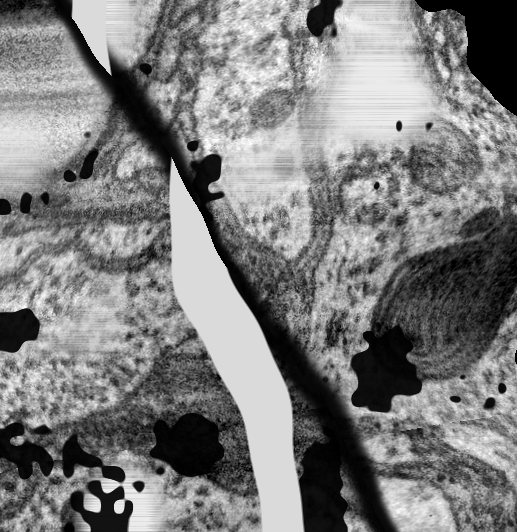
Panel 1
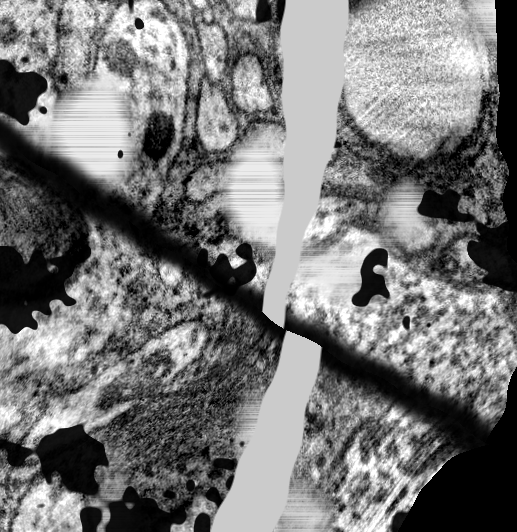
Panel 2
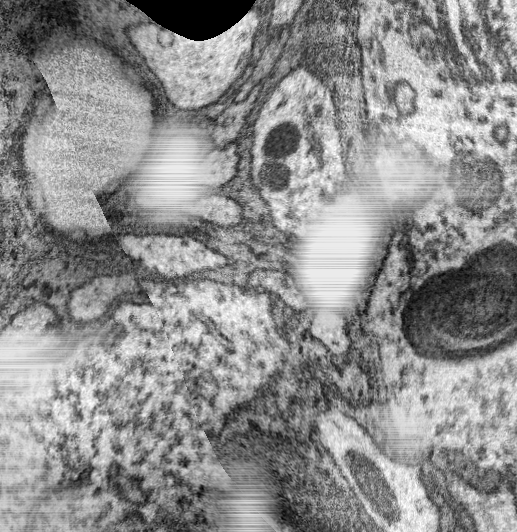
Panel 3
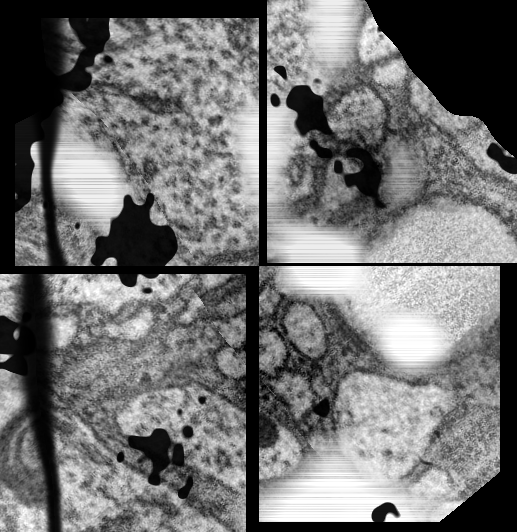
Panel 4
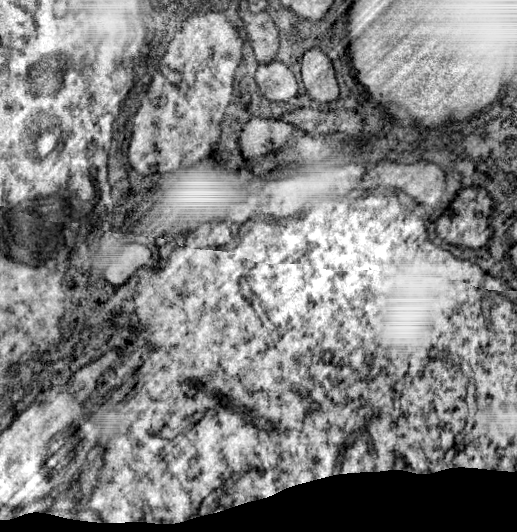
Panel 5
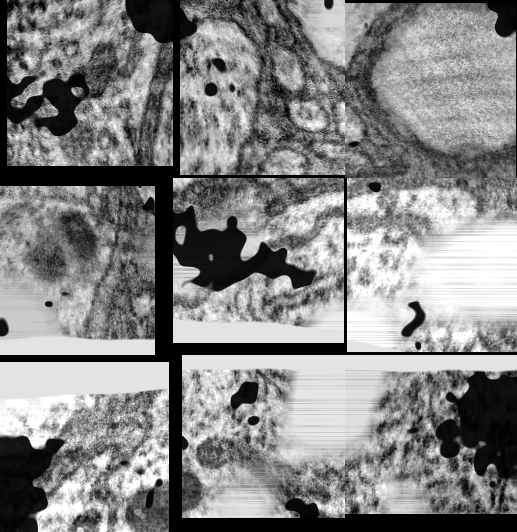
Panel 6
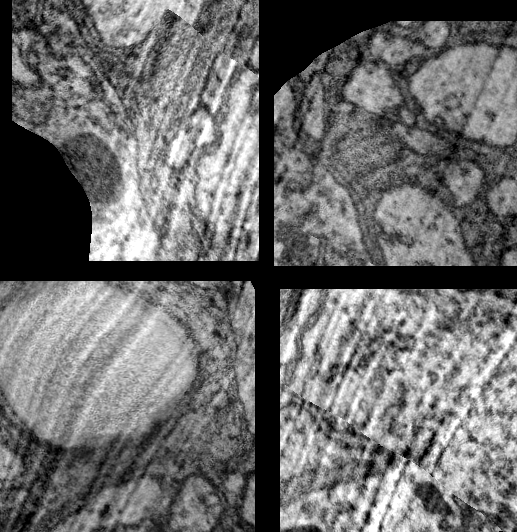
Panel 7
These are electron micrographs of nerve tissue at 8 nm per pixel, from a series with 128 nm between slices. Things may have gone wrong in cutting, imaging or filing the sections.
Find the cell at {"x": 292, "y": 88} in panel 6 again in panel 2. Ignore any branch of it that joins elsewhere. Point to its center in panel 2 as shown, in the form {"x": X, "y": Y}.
{"x": 214, "y": 53}

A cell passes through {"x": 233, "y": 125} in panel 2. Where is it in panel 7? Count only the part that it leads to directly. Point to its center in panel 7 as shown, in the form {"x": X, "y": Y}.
{"x": 508, "y": 197}

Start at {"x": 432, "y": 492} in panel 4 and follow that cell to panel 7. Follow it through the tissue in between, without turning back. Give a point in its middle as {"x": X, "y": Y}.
{"x": 434, "y": 32}

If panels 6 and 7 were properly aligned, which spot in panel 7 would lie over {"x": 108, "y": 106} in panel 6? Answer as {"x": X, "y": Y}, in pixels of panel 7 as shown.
{"x": 34, "y": 37}

